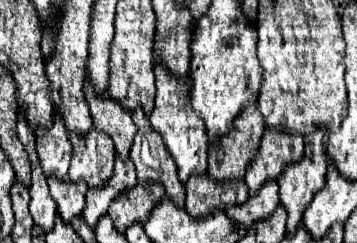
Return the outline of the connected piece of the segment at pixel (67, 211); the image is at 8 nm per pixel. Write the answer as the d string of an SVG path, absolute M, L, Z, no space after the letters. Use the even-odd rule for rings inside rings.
M48 178L48 186L64 222L70 222L74 216L82 214L84 194L88 190L84 182L60 182L60 178Z

